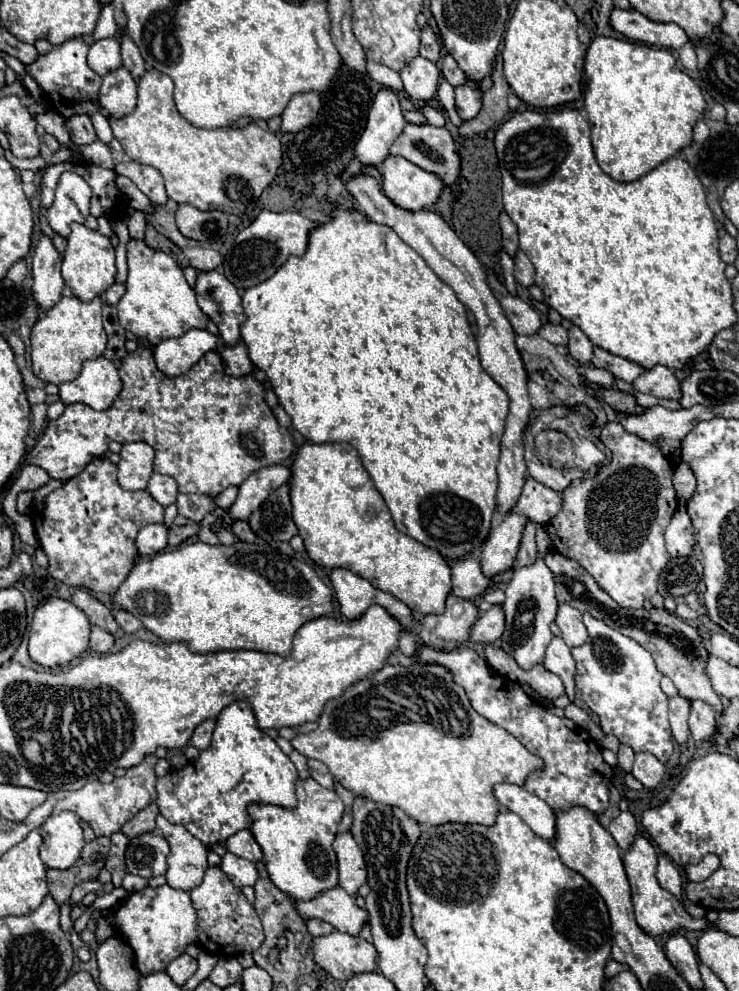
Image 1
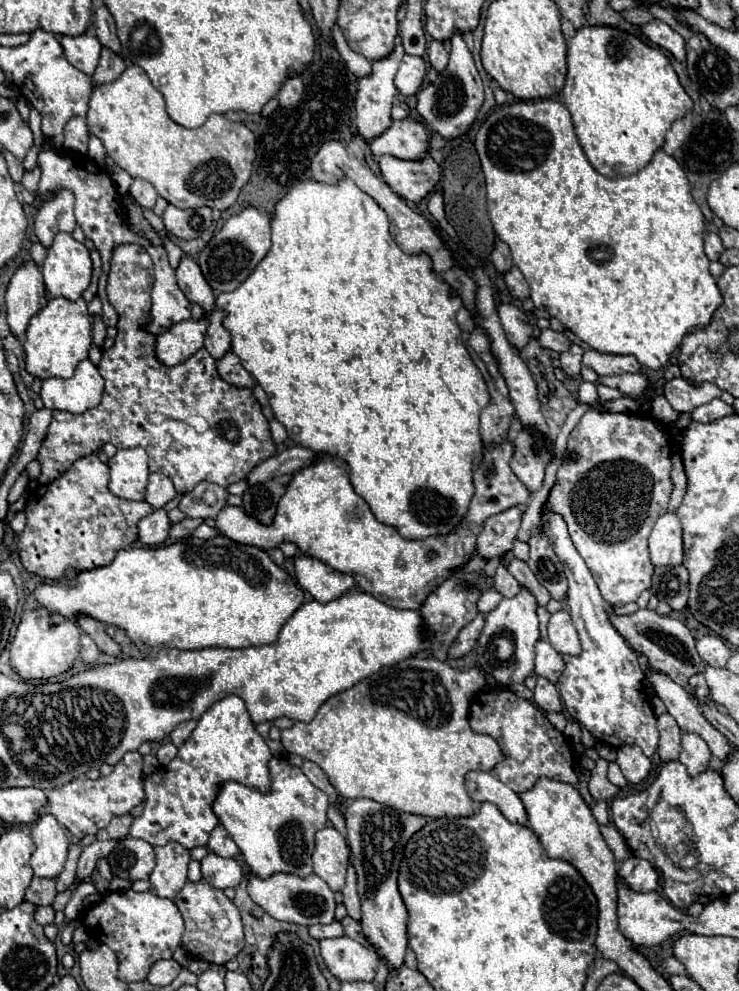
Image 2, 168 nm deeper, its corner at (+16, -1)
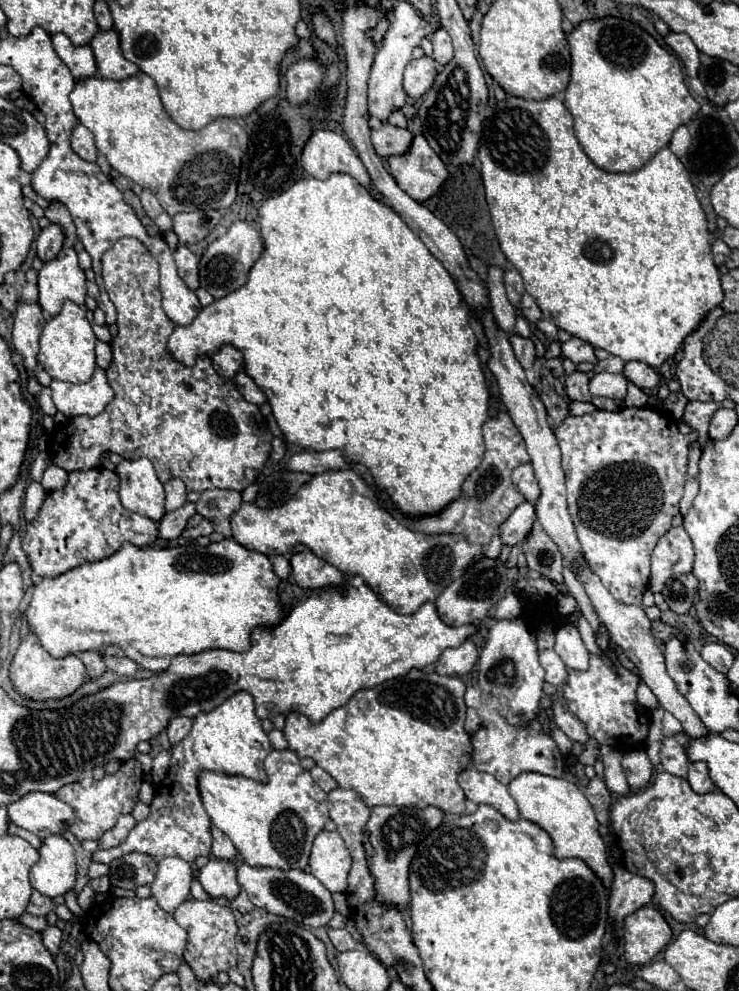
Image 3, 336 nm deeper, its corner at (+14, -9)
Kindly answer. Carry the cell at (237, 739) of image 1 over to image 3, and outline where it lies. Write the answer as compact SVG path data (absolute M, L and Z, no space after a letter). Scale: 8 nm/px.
M238 692L212 712L198 714L194 718L190 734L172 748L170 770L162 784L156 786L156 794L150 804L150 816L138 822L120 846L96 850L92 854L92 860L110 864L112 860L122 858L128 852L142 852L154 858L180 856L186 862L194 862L196 856L210 856L212 824L200 800L198 774L202 770L212 770L234 776L246 776L256 782L266 782L262 762L270 754L270 750L272 746L260 726L260 718L254 714L254 700L248 692Z

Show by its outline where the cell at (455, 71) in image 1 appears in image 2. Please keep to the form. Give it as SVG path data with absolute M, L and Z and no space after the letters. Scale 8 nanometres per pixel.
M430 40L428 44L428 58L430 58L430 64L440 72L444 70L444 66L448 64L448 46L444 42L438 42L438 40Z

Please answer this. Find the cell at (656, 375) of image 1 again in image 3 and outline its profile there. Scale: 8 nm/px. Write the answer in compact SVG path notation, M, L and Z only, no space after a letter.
M600 372L590 380L590 394L622 400L626 396L626 386L628 386L628 380L622 374Z

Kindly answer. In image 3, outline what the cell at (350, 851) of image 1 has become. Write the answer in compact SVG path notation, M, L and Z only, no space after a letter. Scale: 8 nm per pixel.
M320 832L310 854L312 874L330 890L344 892L348 888L348 872L352 856L338 832Z

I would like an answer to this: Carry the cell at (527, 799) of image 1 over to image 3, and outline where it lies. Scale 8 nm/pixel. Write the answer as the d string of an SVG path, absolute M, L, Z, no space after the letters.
M464 770L458 774L458 784L462 786L468 800L474 804L488 804L494 806L504 818L516 822L520 818L518 804L510 796L508 788L500 784L492 774L478 772L478 770Z

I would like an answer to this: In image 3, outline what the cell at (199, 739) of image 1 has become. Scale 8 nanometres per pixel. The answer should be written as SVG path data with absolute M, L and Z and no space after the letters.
M184 716L174 718L174 720L168 724L168 728L166 728L168 738L170 738L170 744L176 746L178 742L182 742L182 738L186 738L186 734L190 732L190 726L192 726L192 720L190 720L190 718L184 718Z

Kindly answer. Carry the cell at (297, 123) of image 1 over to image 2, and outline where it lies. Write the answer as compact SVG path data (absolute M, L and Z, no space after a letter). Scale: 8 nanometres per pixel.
M298 74L290 76L290 78L284 82L282 90L278 92L280 106L286 106L286 108L290 108L290 106L296 106L296 104L298 104L298 100L302 98L302 94L304 94L302 76L298 76Z

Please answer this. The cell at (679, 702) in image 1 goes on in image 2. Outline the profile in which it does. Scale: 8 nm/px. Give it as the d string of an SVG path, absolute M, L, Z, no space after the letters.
M662 714L658 716L658 730L660 730L660 746L658 746L658 754L662 762L668 760L678 760L680 756L680 738L682 738L682 730L676 724L676 720L670 714Z

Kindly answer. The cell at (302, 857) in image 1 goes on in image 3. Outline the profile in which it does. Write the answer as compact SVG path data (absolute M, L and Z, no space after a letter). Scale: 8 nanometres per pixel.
M274 750L266 758L268 782L260 784L242 776L202 772L198 786L202 804L216 828L236 846L250 866L274 866L278 870L306 870L316 834L328 820L328 794L314 784L310 772L300 766L292 750Z

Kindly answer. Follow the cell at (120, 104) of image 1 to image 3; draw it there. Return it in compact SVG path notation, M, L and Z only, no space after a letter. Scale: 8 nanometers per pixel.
M98 30L98 34L90 42L96 62L98 62L98 74L106 80L124 80L138 72L138 66L124 60L120 52L120 40L116 30Z

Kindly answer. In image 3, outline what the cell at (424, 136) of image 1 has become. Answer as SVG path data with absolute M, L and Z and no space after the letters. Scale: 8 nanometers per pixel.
M382 124L380 130L372 132L372 144L380 158L406 154L406 150L410 150L412 140L414 136L408 130L392 126L392 124Z

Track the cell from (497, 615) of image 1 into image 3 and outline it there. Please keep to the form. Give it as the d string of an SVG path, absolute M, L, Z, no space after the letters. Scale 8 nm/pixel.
M468 638L458 648L448 648L448 650L442 652L440 660L436 662L436 672L438 674L448 674L448 676L468 674L474 666L476 658L478 658L476 644L472 642L472 638Z

